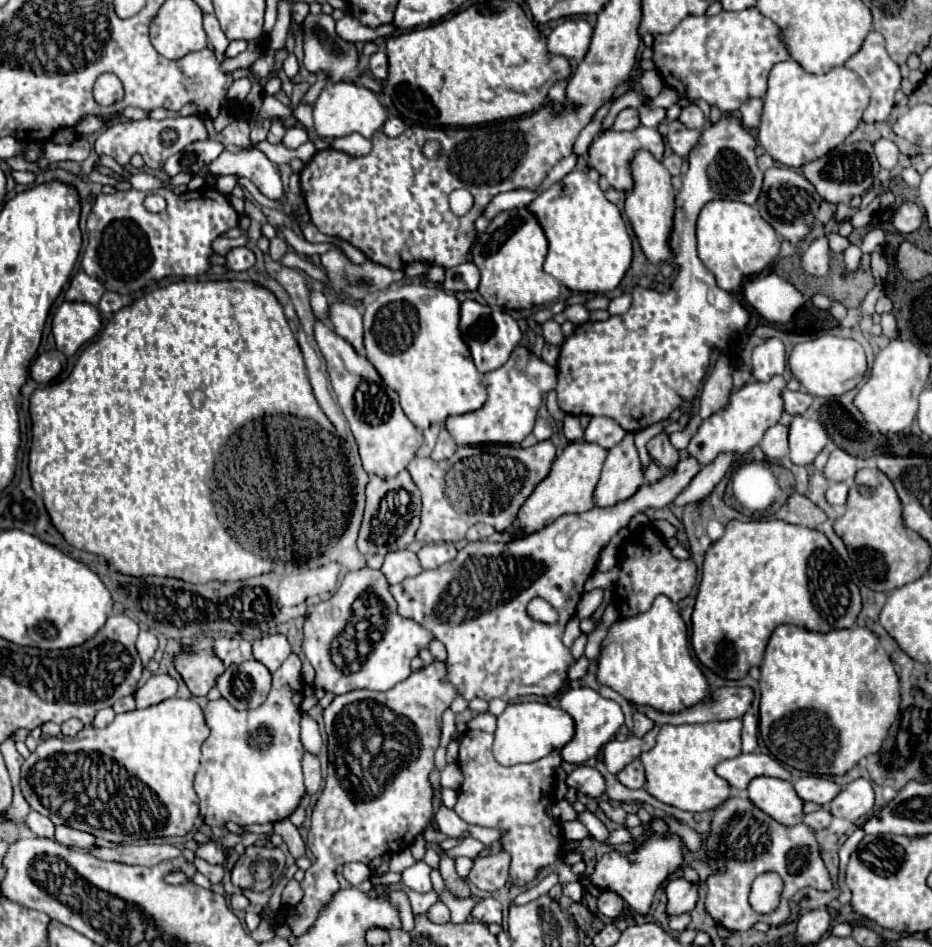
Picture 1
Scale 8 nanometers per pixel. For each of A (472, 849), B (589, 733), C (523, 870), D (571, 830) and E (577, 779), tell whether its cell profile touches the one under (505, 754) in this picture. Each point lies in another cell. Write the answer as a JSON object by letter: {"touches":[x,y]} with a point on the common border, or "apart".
{"A":"apart","B":{"touches":[574,726]},"C":{"touches":[517,763]},"D":"apart","E":"apart"}

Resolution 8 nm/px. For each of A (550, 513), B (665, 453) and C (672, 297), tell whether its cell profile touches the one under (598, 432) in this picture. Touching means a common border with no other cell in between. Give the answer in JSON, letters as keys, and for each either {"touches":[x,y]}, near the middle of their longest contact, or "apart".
{"A":{"touches":[596,443]},"B":"apart","C":{"touches":[613,420]}}

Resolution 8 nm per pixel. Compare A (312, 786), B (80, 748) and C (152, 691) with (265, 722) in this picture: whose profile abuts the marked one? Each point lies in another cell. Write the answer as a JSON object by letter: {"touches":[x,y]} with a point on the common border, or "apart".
{"A":{"touches":[302,772]},"B":{"touches":[199,763]},"C":"apart"}

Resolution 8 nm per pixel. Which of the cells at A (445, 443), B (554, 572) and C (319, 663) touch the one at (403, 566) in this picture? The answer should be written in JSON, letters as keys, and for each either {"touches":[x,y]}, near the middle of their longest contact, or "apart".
{"A":"apart","B":{"touches":[407,577]},"C":{"touches":[384,577]}}

